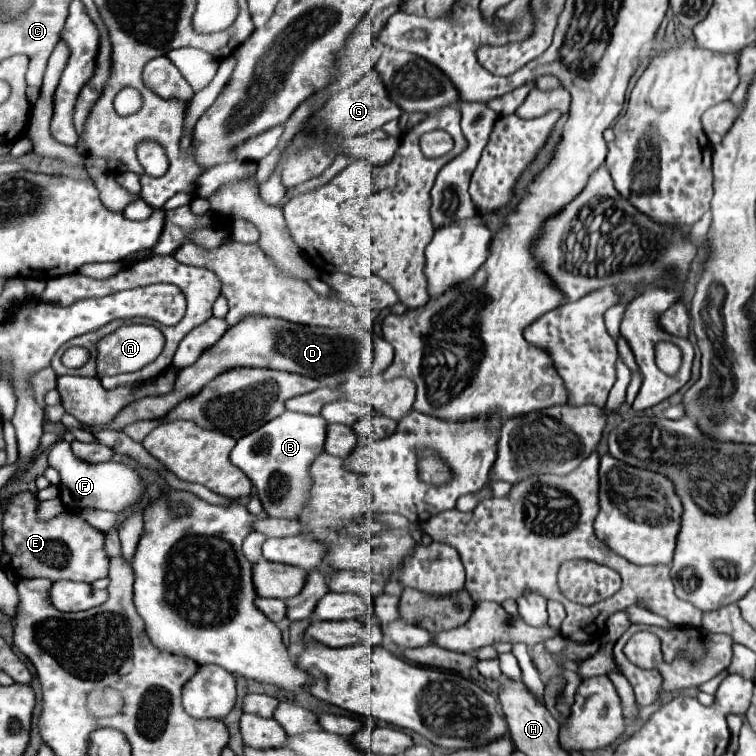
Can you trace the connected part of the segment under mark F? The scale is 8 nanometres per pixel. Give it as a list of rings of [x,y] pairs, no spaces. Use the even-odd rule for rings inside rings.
[[[58,441],[52,445],[48,453],[48,463],[60,473],[62,481],[61,501],[69,510],[102,509],[102,511],[114,511],[120,513],[136,503],[142,501],[142,495],[146,491],[146,485],[142,477],[138,475],[136,467],[116,461],[104,461],[104,463],[86,463],[82,459],[76,459],[70,451],[70,443]]]

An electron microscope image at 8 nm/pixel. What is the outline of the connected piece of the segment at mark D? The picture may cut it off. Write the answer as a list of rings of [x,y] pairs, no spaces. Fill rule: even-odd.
[[[264,317],[244,319],[244,323],[230,327],[224,333],[224,337],[214,347],[204,351],[194,365],[190,365],[178,373],[176,389],[172,393],[160,395],[160,397],[142,397],[142,399],[126,405],[112,419],[112,423],[98,425],[98,427],[84,425],[84,429],[94,435],[104,429],[122,431],[126,425],[142,421],[142,419],[162,419],[162,417],[166,417],[166,413],[170,409],[174,409],[180,403],[180,399],[184,401],[184,399],[196,395],[196,391],[206,387],[214,377],[218,377],[224,371],[236,369],[236,367],[262,367],[262,369],[288,371],[288,373],[298,373],[304,377],[320,379],[328,387],[338,387],[344,383],[344,379],[340,379],[340,377],[342,375],[346,377],[346,373],[350,369],[354,369],[358,365],[358,361],[360,361],[360,343],[356,339],[348,337],[346,333],[342,335],[338,329],[320,331],[316,327],[288,323],[284,319],[264,319]],[[270,341],[274,343],[274,347],[270,347]]]

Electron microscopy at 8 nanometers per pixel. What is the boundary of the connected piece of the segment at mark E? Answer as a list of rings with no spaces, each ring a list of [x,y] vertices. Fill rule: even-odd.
[[[18,493],[2,501],[2,543],[10,555],[10,567],[16,577],[46,577],[50,581],[70,579],[92,583],[108,575],[108,555],[104,551],[104,533],[88,525],[80,515],[64,511],[54,519],[40,521],[36,515],[38,499],[34,493]]]

